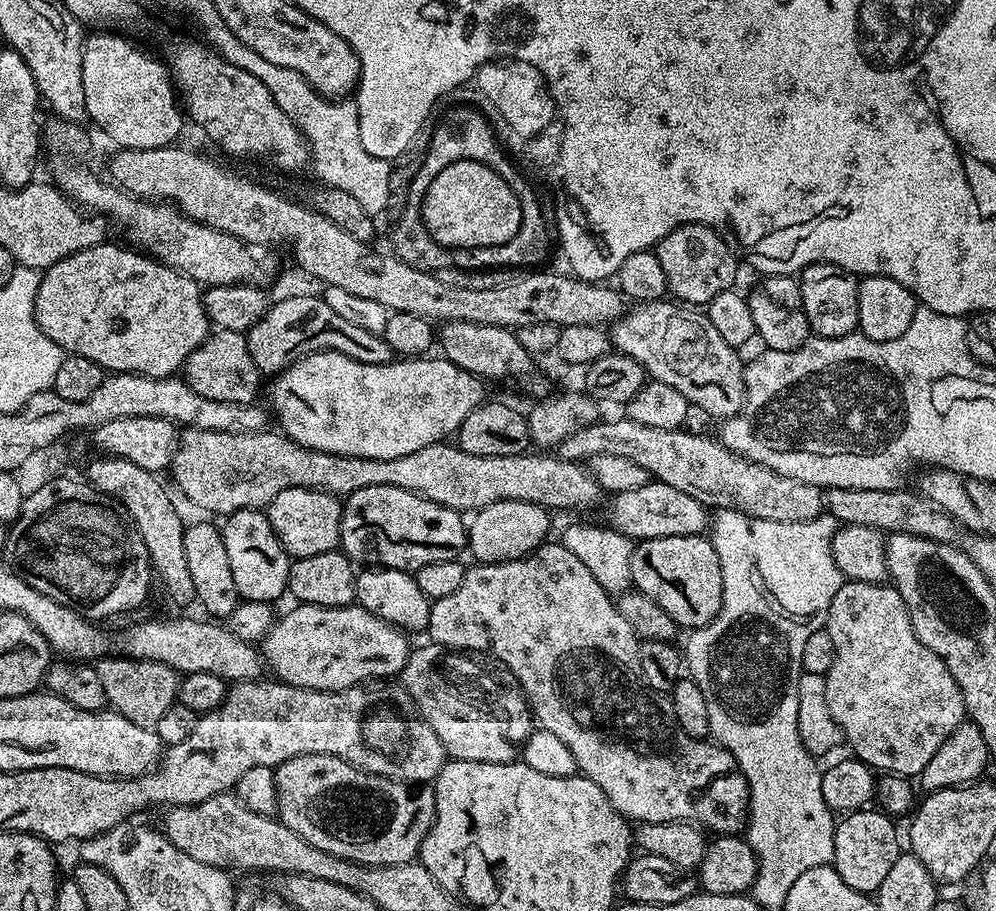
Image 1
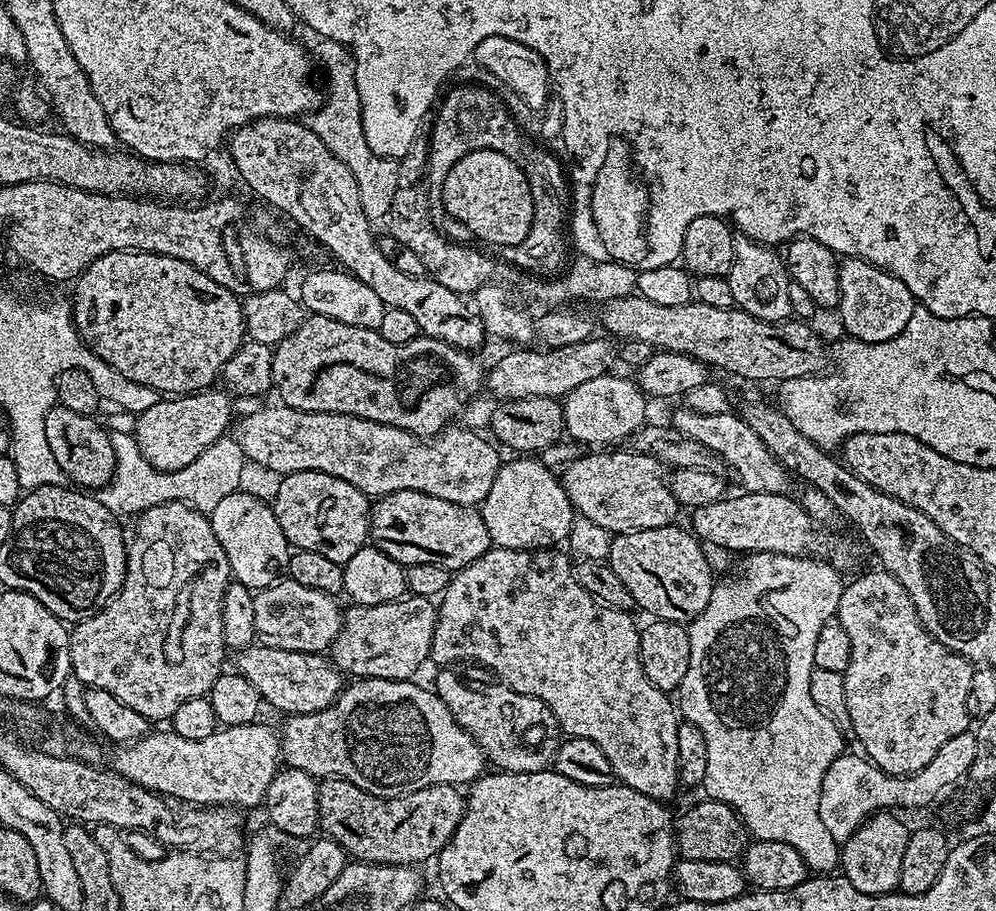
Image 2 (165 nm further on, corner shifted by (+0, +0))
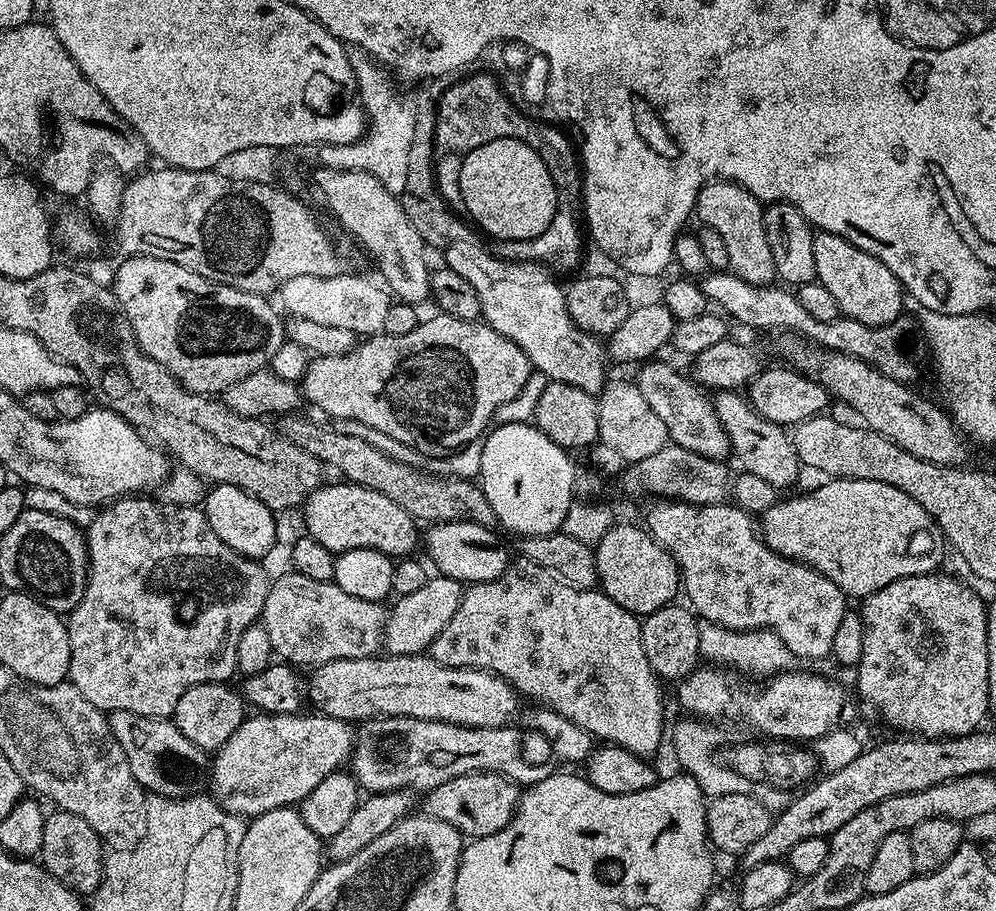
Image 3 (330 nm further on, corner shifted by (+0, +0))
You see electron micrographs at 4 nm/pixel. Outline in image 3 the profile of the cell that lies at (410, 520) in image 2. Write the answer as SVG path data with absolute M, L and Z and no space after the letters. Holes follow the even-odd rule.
M455 520L445 524L432 524L429 532L422 536L422 544L428 547L427 559L441 576L449 576L465 585L490 582L507 570L510 563L508 548L495 536L486 524L475 524L469 520Z

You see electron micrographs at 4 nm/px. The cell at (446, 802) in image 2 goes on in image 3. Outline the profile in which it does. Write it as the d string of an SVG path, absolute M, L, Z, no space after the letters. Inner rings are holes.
M471 772L458 778L450 778L431 789L424 800L423 811L454 826L465 837L489 836L502 830L512 820L520 804L521 789L497 772Z

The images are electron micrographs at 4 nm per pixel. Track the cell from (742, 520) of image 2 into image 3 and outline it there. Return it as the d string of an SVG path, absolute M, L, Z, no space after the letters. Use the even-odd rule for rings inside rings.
M828 478L823 482L825 484L821 488L805 496L792 496L789 500L777 499L776 504L759 517L758 531L770 550L818 570L830 578L834 586L841 588L848 598L863 598L882 590L882 586L890 586L890 582L895 580L926 576L939 569L936 567L944 560L944 548L946 552L944 535L934 518L930 518L926 509L914 502L910 494L902 494L902 490L886 486L886 482L873 480Z

